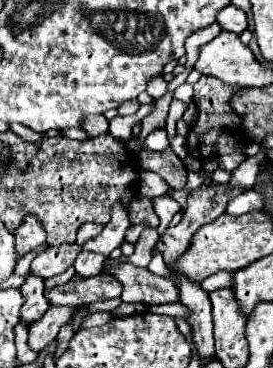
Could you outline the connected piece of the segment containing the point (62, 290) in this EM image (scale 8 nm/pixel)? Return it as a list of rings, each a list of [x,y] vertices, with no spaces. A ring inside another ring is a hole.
[[[99,273],[95,277],[89,277],[87,281],[67,281],[63,285],[45,289],[43,295],[47,297],[47,303],[51,307],[63,307],[63,305],[75,307],[119,297],[121,291],[123,287],[115,277]]]

